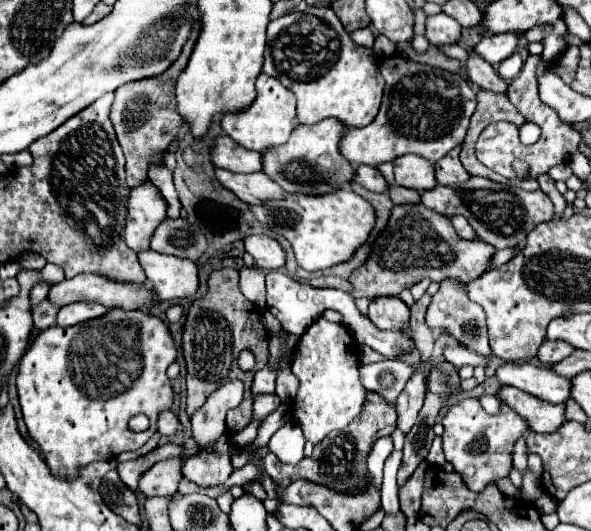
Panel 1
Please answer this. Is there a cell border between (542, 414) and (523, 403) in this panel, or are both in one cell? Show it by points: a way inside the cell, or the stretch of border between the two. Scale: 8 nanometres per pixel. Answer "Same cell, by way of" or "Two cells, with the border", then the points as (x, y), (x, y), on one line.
Same cell, by way of (532, 411)

